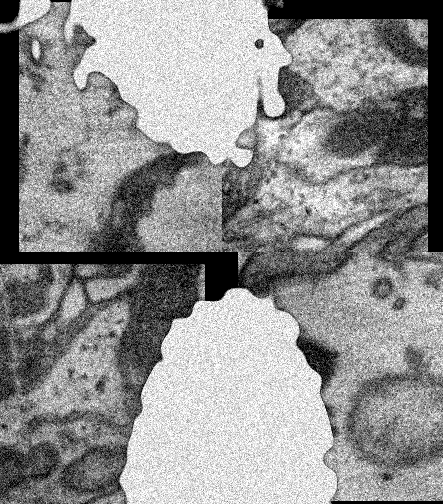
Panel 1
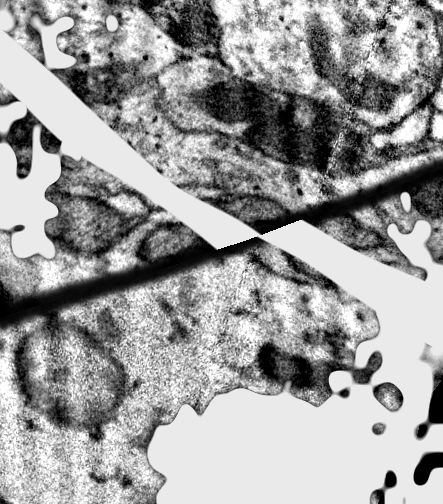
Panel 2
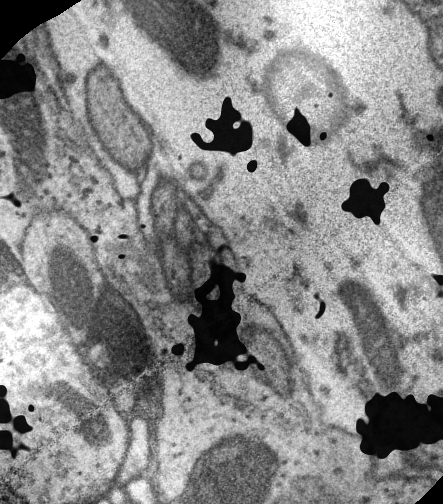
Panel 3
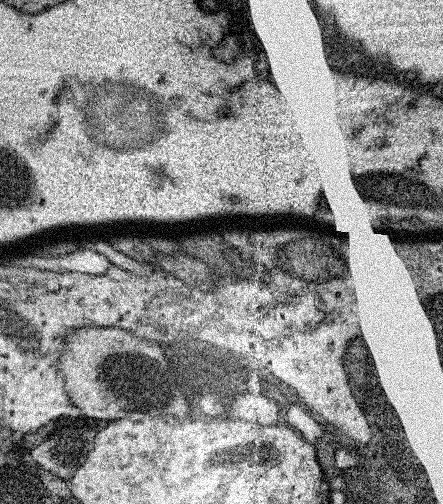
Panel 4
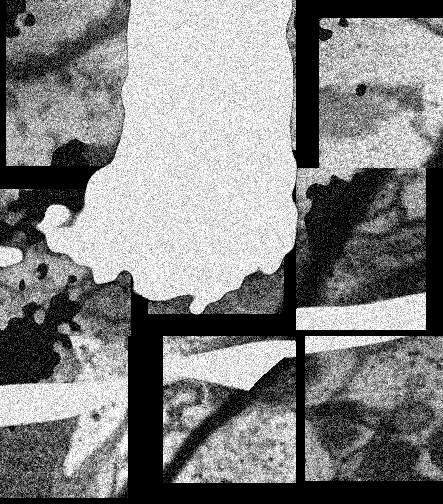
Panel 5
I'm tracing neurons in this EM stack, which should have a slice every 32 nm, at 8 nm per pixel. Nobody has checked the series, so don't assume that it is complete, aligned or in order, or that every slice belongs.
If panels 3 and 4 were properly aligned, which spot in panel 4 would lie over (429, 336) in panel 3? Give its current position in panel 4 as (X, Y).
(433, 142)

